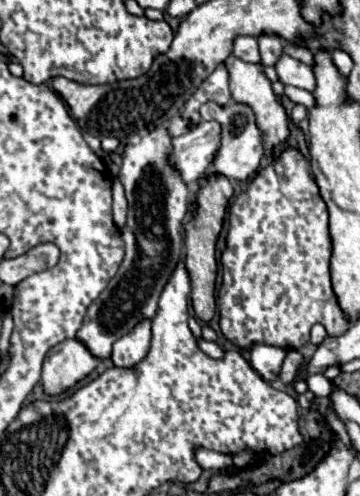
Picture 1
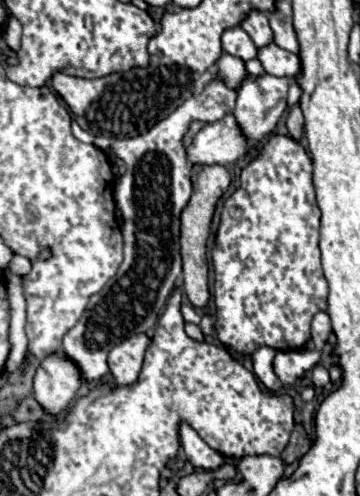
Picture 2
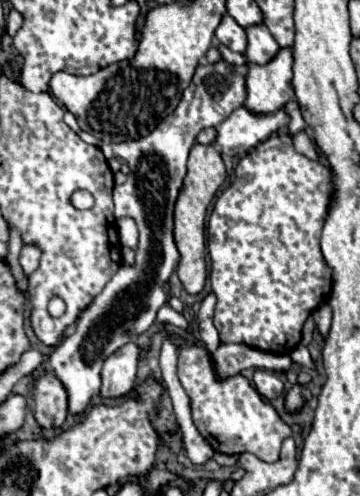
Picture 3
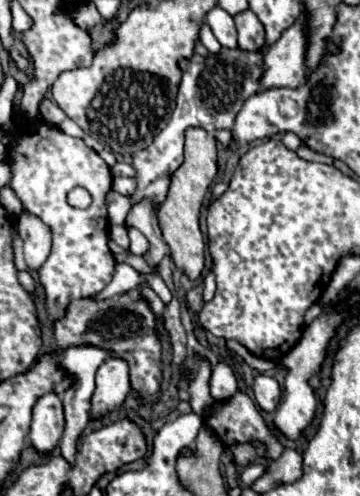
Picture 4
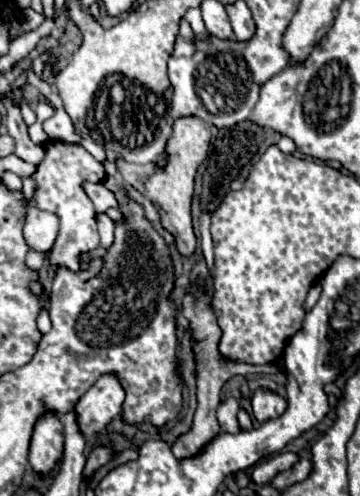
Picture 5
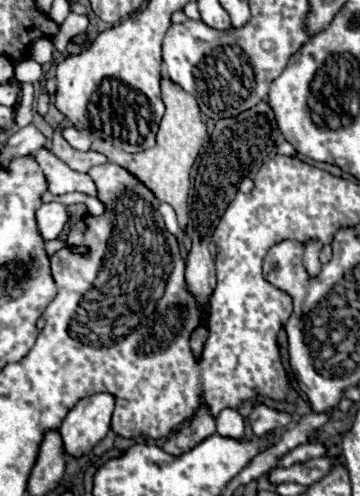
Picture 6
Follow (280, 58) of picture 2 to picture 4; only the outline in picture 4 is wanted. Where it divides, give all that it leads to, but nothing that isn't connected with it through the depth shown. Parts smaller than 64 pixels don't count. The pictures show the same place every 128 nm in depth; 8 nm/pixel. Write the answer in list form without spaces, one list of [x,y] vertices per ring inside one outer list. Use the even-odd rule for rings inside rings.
[[[246,10],[234,16],[236,30],[238,30],[238,46],[242,50],[264,50],[264,26],[256,18],[254,12]]]

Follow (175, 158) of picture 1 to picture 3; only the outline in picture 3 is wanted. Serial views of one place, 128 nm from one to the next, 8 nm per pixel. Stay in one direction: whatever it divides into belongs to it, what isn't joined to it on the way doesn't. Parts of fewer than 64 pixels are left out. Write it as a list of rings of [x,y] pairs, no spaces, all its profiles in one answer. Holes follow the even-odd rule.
[[[246,106],[236,108],[220,126],[216,144],[228,156],[242,156],[252,150],[258,142],[264,142],[272,132],[290,124],[286,108],[270,114],[256,114]]]

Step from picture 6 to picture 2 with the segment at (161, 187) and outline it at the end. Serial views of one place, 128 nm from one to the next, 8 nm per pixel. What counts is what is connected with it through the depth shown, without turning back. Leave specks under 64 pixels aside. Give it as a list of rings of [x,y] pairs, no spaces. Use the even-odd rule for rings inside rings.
[[[196,164],[196,166],[192,166],[192,186],[194,186],[192,196],[180,214],[180,254],[182,254],[182,266],[184,266],[182,268],[184,292],[196,308],[202,308],[208,304],[208,298],[210,298],[206,240],[210,234],[210,224],[212,224],[216,202],[230,186],[230,174],[222,164],[210,164],[210,166]]]

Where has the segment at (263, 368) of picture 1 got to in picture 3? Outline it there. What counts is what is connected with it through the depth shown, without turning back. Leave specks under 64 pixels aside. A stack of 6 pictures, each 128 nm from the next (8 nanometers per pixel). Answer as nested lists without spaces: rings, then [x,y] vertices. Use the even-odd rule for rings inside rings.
[[[256,370],[256,374],[254,374],[254,388],[266,400],[278,398],[282,394],[282,390],[284,390],[282,380],[276,374],[268,372],[268,370]]]

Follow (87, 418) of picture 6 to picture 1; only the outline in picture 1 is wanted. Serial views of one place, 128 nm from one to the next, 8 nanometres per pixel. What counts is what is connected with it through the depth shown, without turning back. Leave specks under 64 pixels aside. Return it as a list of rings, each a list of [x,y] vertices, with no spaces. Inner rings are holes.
[[[140,322],[132,332],[116,340],[112,348],[112,362],[118,368],[134,368],[150,348],[150,322]]]

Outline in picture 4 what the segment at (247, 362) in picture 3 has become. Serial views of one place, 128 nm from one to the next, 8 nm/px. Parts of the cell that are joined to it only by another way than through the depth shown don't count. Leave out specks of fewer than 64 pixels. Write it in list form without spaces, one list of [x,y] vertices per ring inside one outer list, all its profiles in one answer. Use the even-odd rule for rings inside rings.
[[[220,362],[214,370],[212,370],[212,380],[210,380],[210,392],[212,392],[212,398],[216,402],[222,402],[222,400],[228,400],[234,392],[236,392],[236,374],[234,370]]]

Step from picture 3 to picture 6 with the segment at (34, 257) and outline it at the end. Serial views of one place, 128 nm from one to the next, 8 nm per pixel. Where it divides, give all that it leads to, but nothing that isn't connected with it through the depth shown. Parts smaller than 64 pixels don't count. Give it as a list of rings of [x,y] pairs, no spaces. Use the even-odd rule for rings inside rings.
[[[48,202],[36,210],[36,220],[38,220],[38,226],[40,226],[44,240],[54,240],[60,236],[60,232],[68,224],[70,214],[64,204]]]

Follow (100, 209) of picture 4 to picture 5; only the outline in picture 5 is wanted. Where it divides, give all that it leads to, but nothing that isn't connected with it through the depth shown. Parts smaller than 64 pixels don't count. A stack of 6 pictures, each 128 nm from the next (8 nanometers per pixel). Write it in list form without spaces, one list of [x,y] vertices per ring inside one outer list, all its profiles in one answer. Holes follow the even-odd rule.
[[[48,142],[44,164],[38,166],[34,180],[38,182],[38,188],[34,194],[38,208],[60,216],[60,232],[48,254],[52,266],[64,264],[66,268],[72,268],[74,272],[78,272],[78,276],[82,280],[88,280],[88,276],[96,276],[96,272],[100,272],[100,264],[102,264],[100,258],[94,260],[88,270],[82,270],[78,264],[78,256],[82,252],[88,252],[88,250],[100,246],[100,236],[98,236],[98,228],[96,228],[96,210],[92,206],[90,198],[86,196],[86,192],[82,190],[82,182],[86,182],[86,180],[102,182],[104,166],[98,160],[92,160],[92,156],[88,156],[88,152],[84,152],[84,148],[80,148],[76,144],[66,146],[62,142]]]

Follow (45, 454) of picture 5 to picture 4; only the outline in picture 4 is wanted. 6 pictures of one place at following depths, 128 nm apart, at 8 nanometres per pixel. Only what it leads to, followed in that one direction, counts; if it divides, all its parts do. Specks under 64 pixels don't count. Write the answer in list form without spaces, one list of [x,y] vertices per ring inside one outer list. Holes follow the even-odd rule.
[[[50,392],[34,404],[30,444],[36,448],[38,454],[48,454],[58,446],[62,432],[64,432],[62,402],[54,392]]]

